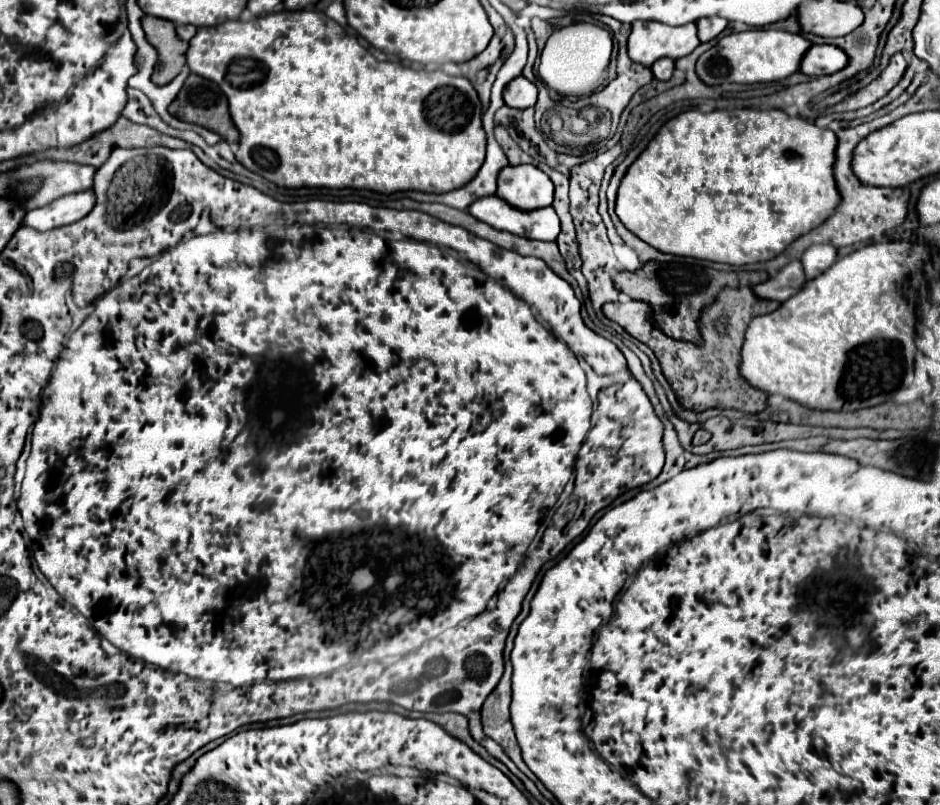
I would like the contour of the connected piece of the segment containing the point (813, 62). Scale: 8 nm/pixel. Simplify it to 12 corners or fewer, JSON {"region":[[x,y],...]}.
{"region":[[813,45],[801,73],[831,75],[845,69],[849,57],[835,45]]}

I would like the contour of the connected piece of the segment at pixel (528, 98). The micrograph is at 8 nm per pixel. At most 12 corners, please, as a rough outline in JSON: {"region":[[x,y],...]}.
{"region":[[519,75],[507,83],[503,99],[515,109],[537,103],[537,87]]}

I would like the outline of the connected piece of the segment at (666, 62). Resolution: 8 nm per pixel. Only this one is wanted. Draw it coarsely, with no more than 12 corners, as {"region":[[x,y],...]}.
{"region":[[667,57],[651,65],[655,79],[671,79],[675,61]]}

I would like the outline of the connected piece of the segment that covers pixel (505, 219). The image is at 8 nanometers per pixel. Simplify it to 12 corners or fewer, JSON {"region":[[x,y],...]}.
{"region":[[497,195],[467,209],[475,219],[527,239],[555,241],[553,207],[521,211]]}

